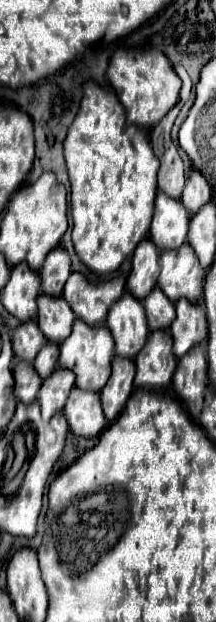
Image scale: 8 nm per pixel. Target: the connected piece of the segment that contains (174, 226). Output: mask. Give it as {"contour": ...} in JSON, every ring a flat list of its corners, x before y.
{"contour":[[164,193,156,195,154,219,150,225,150,239,160,251,178,249,186,241,190,215,186,213,180,201,166,197]]}

